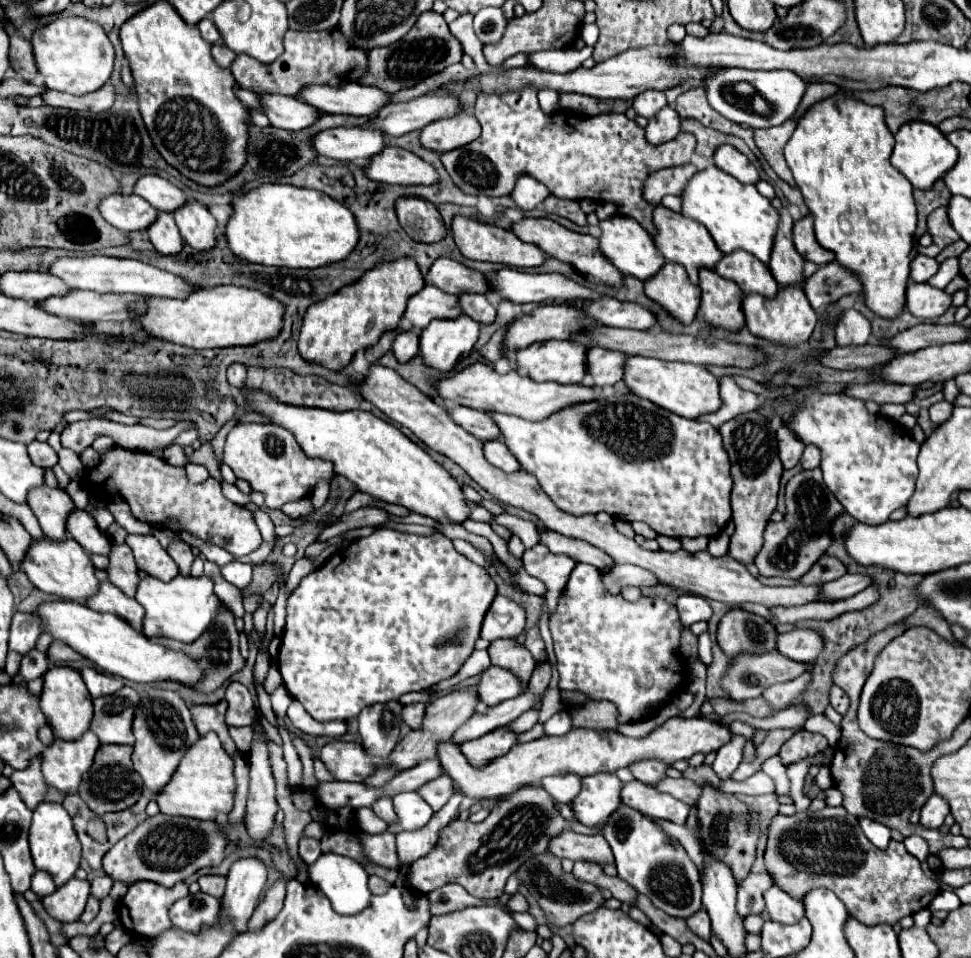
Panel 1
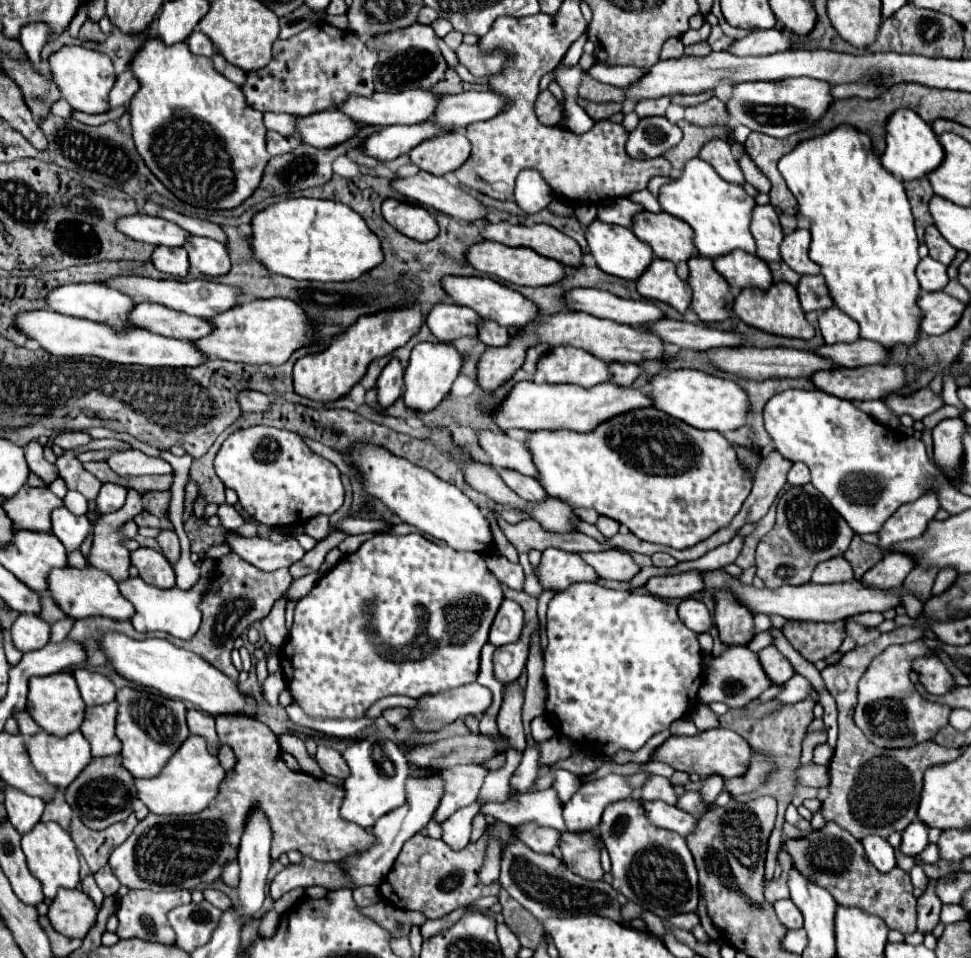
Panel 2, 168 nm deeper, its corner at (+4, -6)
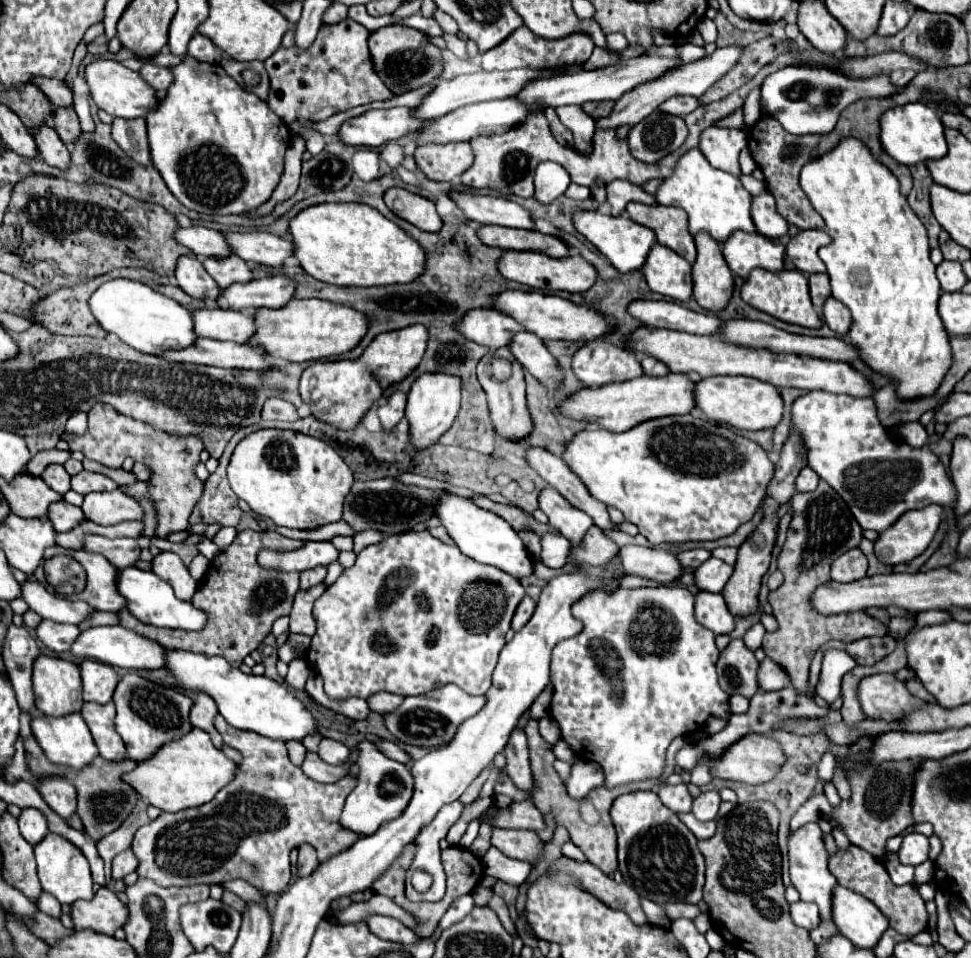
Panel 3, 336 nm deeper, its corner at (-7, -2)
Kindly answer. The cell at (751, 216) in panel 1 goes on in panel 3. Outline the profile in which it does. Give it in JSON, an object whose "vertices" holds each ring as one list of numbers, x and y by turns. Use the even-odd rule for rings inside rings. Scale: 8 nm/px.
{"vertices":[[692,148,678,158,672,176,662,180,654,198,662,206,684,208,688,214,690,234,696,234,698,230,706,230,714,240,724,242,734,230,756,232,756,226,750,218,750,204,752,204,750,192,740,184,736,176,712,168,698,148]]}

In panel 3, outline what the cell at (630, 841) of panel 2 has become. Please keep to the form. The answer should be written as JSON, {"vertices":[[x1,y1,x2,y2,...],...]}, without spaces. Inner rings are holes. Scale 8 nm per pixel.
{"vertices":[[630,792,618,796,610,810,618,834,618,864,624,882,632,886,642,898,656,904,702,900,704,886,704,858,698,850,698,840,682,820,668,810,656,792]]}

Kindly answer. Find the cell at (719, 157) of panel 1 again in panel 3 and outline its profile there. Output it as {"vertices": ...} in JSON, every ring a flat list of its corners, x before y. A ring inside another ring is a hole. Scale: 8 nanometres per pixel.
{"vertices":[[710,126,700,134,698,148,714,168,730,172,734,176,742,174,738,156,740,156,740,150,746,148,744,132]]}

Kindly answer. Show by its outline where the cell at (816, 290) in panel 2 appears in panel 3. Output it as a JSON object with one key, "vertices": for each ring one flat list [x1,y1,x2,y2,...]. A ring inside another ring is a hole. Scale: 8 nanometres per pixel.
{"vertices":[[810,274,810,296,816,308,822,308,824,300,830,296,830,278,828,274]]}

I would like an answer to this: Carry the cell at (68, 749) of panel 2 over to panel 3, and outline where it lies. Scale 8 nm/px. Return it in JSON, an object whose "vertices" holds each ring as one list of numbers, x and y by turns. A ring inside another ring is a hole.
{"vertices":[[78,712,58,716,58,718,36,716,36,718,32,718,30,726,32,726,32,732,34,732,38,744,42,746,44,754,54,764,66,764,66,766,70,766,74,770,82,770,84,766,88,766,98,756,98,748,94,746,94,740,92,740,90,732,88,732,88,726,86,726,86,722,82,720,82,716]]}

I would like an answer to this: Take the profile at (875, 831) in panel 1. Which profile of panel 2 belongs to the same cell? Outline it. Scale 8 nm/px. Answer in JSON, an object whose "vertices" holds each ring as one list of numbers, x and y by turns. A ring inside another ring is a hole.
{"vertices":[[865,836,863,840,865,846,865,854,869,858,869,862,879,870,879,872,887,872,895,866,895,854,893,854,893,846,879,836]]}

